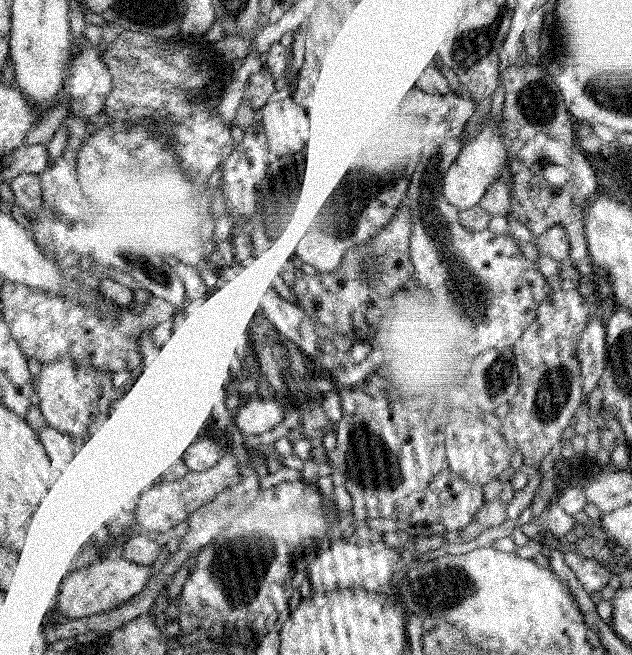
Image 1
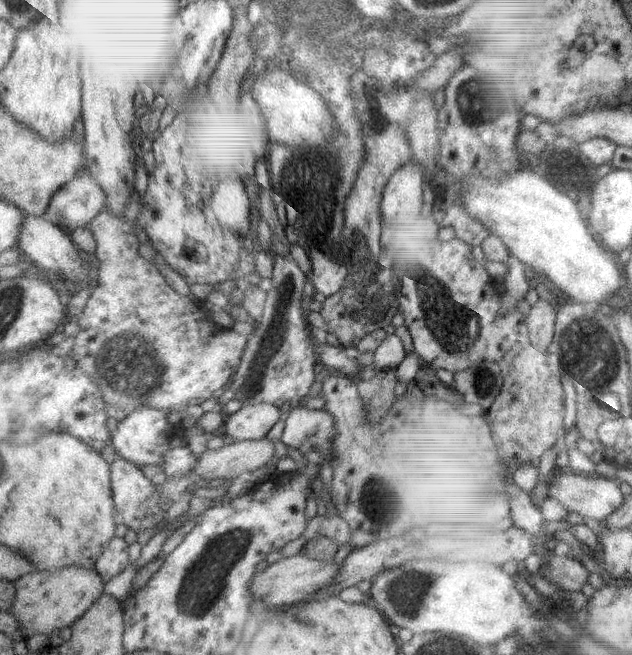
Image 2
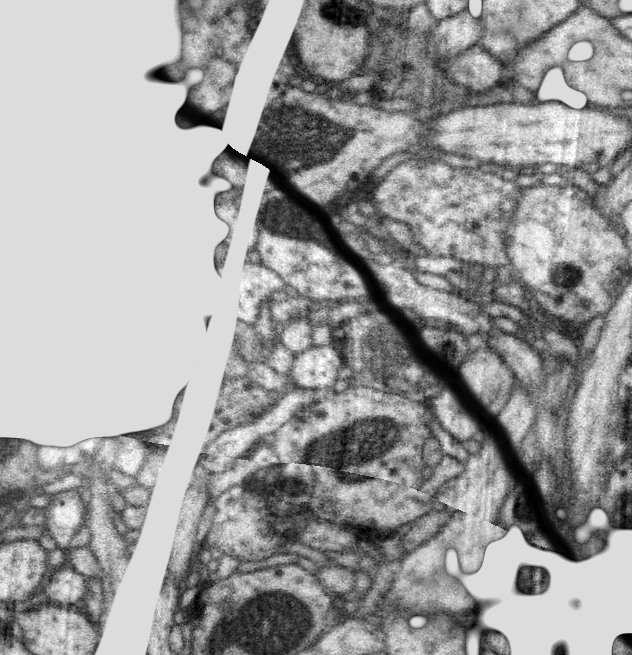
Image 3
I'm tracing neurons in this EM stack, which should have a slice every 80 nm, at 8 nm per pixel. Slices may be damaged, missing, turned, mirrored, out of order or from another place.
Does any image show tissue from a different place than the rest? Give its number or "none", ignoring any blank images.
none

